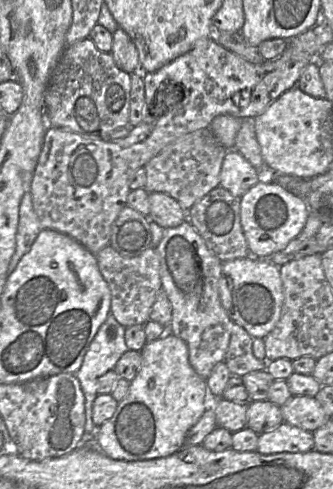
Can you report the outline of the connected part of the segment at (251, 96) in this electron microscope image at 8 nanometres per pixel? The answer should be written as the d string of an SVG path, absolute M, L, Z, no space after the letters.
M212 37L204 38L190 51L157 71L143 73L145 117L139 125L131 128L131 132L125 138L115 141L85 138L68 129L48 127L31 183L32 204L41 226L43 229L68 235L96 255L110 244L112 224L127 205L127 197L131 191L129 178L132 173L144 167L167 145L180 137L209 128L216 116L230 115L253 120L284 92L297 85L301 72L311 61L317 59L311 59L301 47L288 45L278 58L254 64L225 49Z

